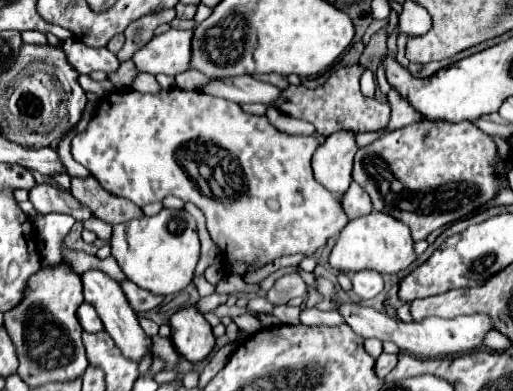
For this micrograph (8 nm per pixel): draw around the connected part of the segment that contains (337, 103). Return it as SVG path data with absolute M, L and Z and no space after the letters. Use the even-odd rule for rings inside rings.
M353 64L347 68L335 70L327 82L315 90L305 88L305 86L289 86L281 92L281 98L273 102L273 108L277 108L283 114L289 114L293 118L307 120L315 126L315 130L321 136L329 136L339 130L349 130L349 132L377 132L387 128L391 108L387 102L379 102L377 98L365 98L359 90L359 78L365 72L365 66Z

